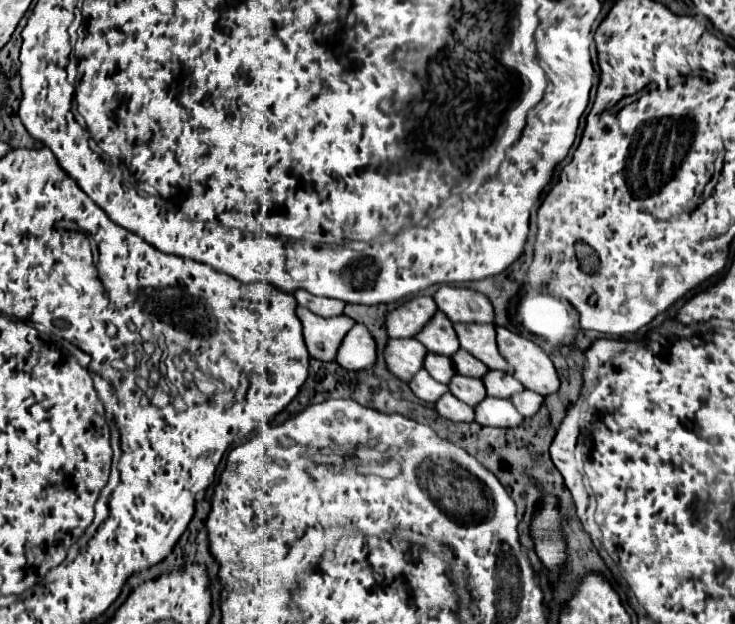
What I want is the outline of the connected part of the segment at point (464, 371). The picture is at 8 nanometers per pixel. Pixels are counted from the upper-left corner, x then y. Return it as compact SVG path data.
M458 350L456 354L452 354L452 364L456 368L458 374L462 376L472 376L472 378L480 378L480 374L488 372L486 366L482 366L482 362L478 362L474 356L466 354L464 350Z

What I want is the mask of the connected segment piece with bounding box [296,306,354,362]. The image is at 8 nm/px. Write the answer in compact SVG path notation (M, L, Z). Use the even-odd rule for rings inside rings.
M302 306L296 308L296 316L302 322L304 342L308 346L310 356L322 362L330 362L336 358L342 338L354 326L354 320L344 314L334 316L334 318L322 318Z

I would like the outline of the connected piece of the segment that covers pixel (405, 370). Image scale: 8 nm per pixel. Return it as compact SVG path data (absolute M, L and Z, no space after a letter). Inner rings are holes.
M416 338L388 340L384 348L386 368L402 382L408 382L422 368L424 356L426 356L426 350L422 344L418 344Z

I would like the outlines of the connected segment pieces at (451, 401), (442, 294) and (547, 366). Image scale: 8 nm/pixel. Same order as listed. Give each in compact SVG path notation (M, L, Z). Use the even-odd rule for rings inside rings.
M450 392L442 394L442 398L436 400L434 408L442 418L452 420L452 422L472 422L474 420L474 410L466 406L464 402L460 402L458 398L454 398Z
M440 286L432 296L438 310L442 310L452 322L472 322L472 320L492 320L490 300L470 288L460 286Z
M496 328L496 342L500 354L506 358L512 370L512 376L520 380L526 390L542 396L558 390L560 380L554 364L538 344L516 332L510 332L508 328Z

